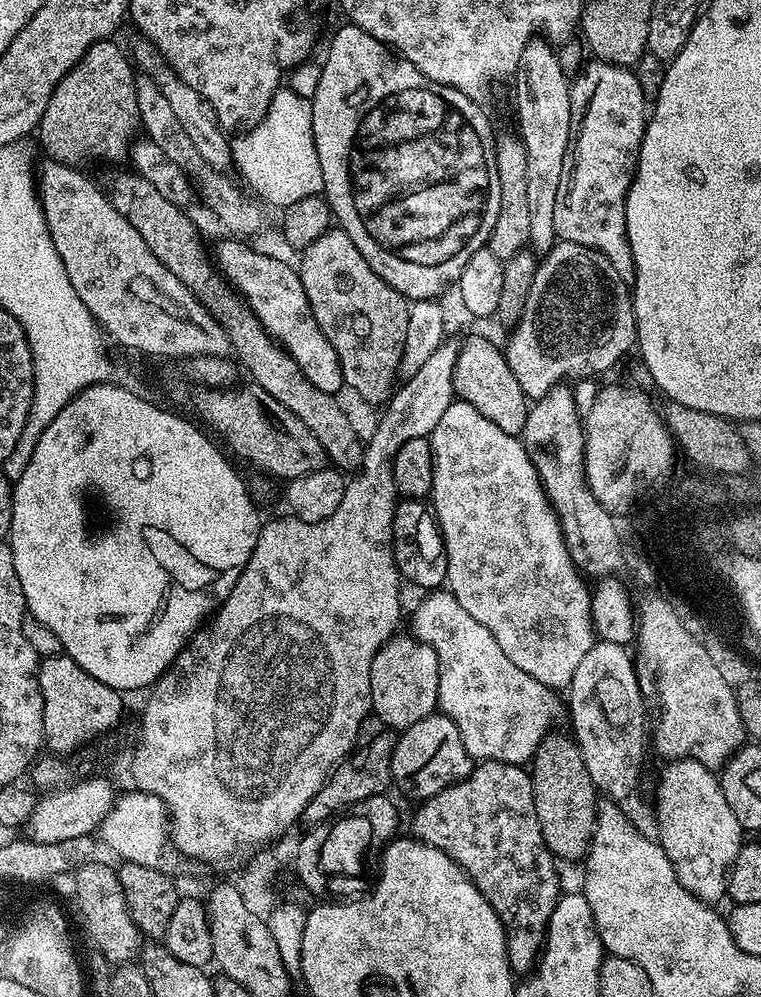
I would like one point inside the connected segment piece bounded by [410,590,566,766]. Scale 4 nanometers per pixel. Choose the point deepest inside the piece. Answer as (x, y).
(503, 714)

